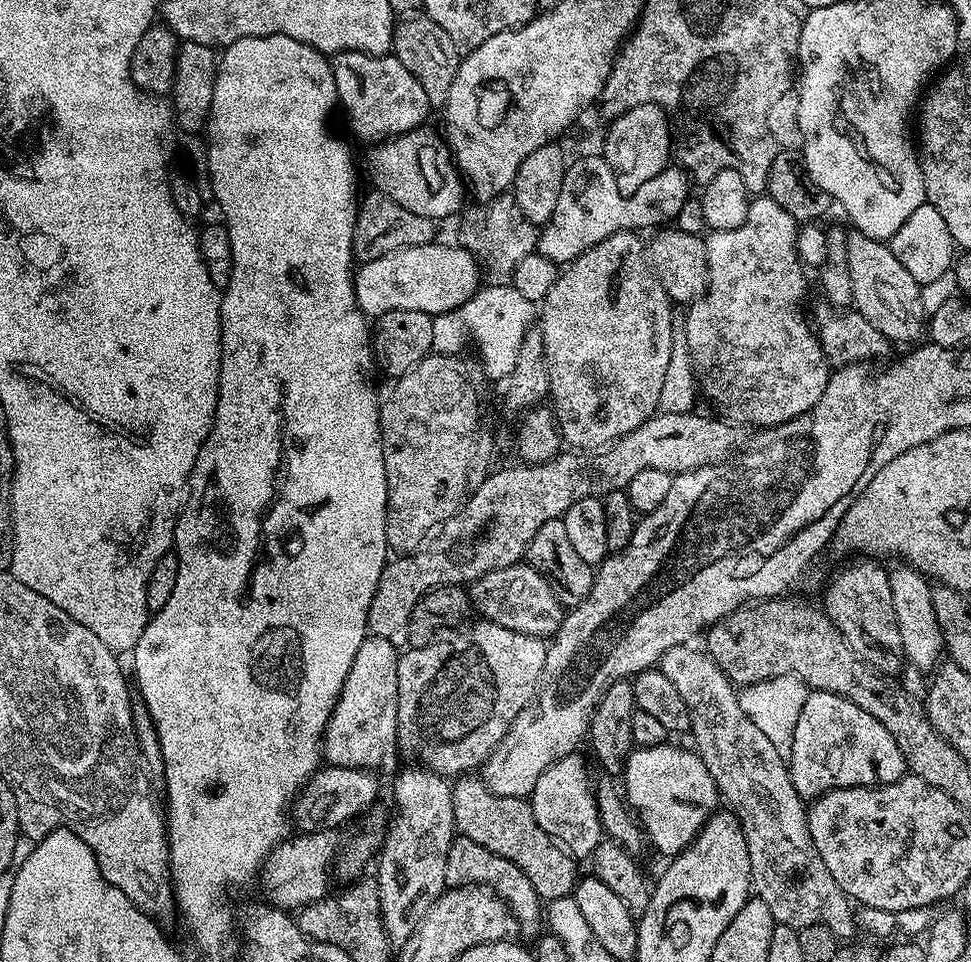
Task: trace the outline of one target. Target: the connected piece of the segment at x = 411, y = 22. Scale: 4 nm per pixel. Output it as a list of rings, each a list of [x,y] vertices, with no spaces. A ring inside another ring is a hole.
[[[427,14],[403,17],[392,29],[391,55],[396,56],[398,62],[402,62],[402,66],[406,66],[410,74],[414,74],[414,78],[418,78],[422,90],[426,90],[429,105],[436,110],[443,109],[446,98],[450,98],[450,85],[454,82],[454,74],[462,59],[461,53],[456,51],[454,42],[450,42],[450,34],[446,34],[446,30],[442,30],[442,26],[438,26],[438,22],[434,22]]]

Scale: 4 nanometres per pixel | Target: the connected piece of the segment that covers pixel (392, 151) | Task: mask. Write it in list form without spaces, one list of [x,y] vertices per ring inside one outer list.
[[[421,126],[391,140],[373,143],[369,148],[372,148],[368,152],[371,187],[398,202],[398,206],[406,206],[413,214],[437,222],[443,222],[463,206],[466,184],[448,149],[448,141],[439,131],[431,132],[428,126]]]

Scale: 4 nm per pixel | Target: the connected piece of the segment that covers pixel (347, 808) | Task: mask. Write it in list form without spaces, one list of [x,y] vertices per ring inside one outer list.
[[[321,766],[317,768],[290,805],[290,820],[300,832],[331,832],[343,829],[347,820],[370,807],[380,792],[377,773],[367,768]]]

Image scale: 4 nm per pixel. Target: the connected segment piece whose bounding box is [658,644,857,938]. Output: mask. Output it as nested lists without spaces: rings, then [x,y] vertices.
[[[679,644],[666,650],[660,656],[658,667],[670,682],[674,682],[678,694],[682,694],[685,709],[691,713],[692,726],[690,736],[696,739],[694,751],[700,755],[706,770],[710,770],[710,778],[714,778],[719,799],[724,800],[727,807],[739,820],[746,848],[750,854],[750,874],[752,875],[752,892],[770,906],[770,914],[778,924],[785,924],[797,930],[806,926],[821,924],[826,926],[837,938],[844,938],[857,931],[854,919],[854,908],[850,897],[834,882],[830,870],[826,870],[826,862],[818,854],[808,829],[808,813],[806,802],[794,790],[792,774],[788,771],[785,757],[774,750],[770,738],[746,718],[746,710],[742,710],[740,697],[728,675],[721,670],[707,651],[700,652],[696,646]]]

